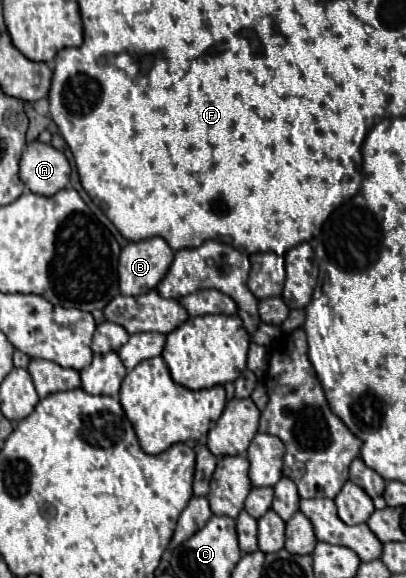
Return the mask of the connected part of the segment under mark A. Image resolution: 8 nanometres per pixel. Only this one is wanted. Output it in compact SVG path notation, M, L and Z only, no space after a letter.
M35 140L21 154L21 180L35 194L55 196L69 184L69 174L69 160L49 144Z

